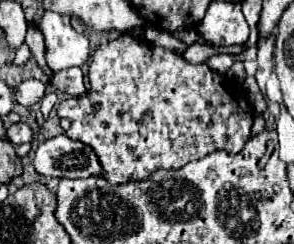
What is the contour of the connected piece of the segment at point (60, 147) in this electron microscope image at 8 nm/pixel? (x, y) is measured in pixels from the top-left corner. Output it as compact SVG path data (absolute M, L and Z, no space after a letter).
M65 134L39 144L39 148L35 150L33 166L41 176L57 178L103 176L103 168L93 148L83 142L75 142Z

